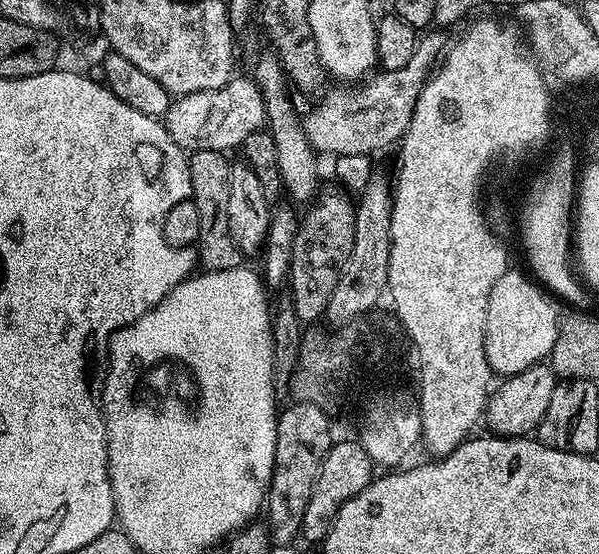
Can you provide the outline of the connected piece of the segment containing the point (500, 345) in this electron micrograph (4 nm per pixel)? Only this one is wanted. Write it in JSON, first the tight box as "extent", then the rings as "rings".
{"extent":[486,267,560,378],"rings":[[[509,267],[502,279],[494,283],[486,303],[486,363],[492,368],[493,374],[501,378],[512,377],[518,371],[526,371],[526,367],[541,364],[551,354],[554,339],[560,330],[556,309],[551,305],[553,302],[535,280],[525,277],[516,267]]]}

